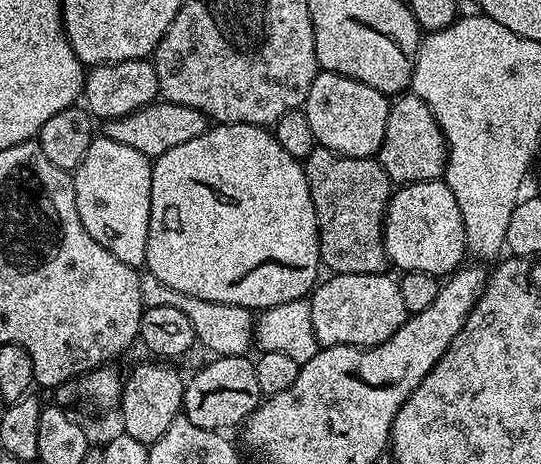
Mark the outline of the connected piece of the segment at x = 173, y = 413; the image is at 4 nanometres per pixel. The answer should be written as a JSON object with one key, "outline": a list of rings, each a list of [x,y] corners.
{"outline":[[[151,362],[155,364],[139,364],[131,373],[126,373],[123,381],[123,395],[119,398],[117,412],[123,415],[122,431],[129,438],[137,438],[137,442],[150,446],[169,430],[169,422],[177,418],[183,411],[183,389],[185,376],[177,369],[171,368],[167,362]]]}

